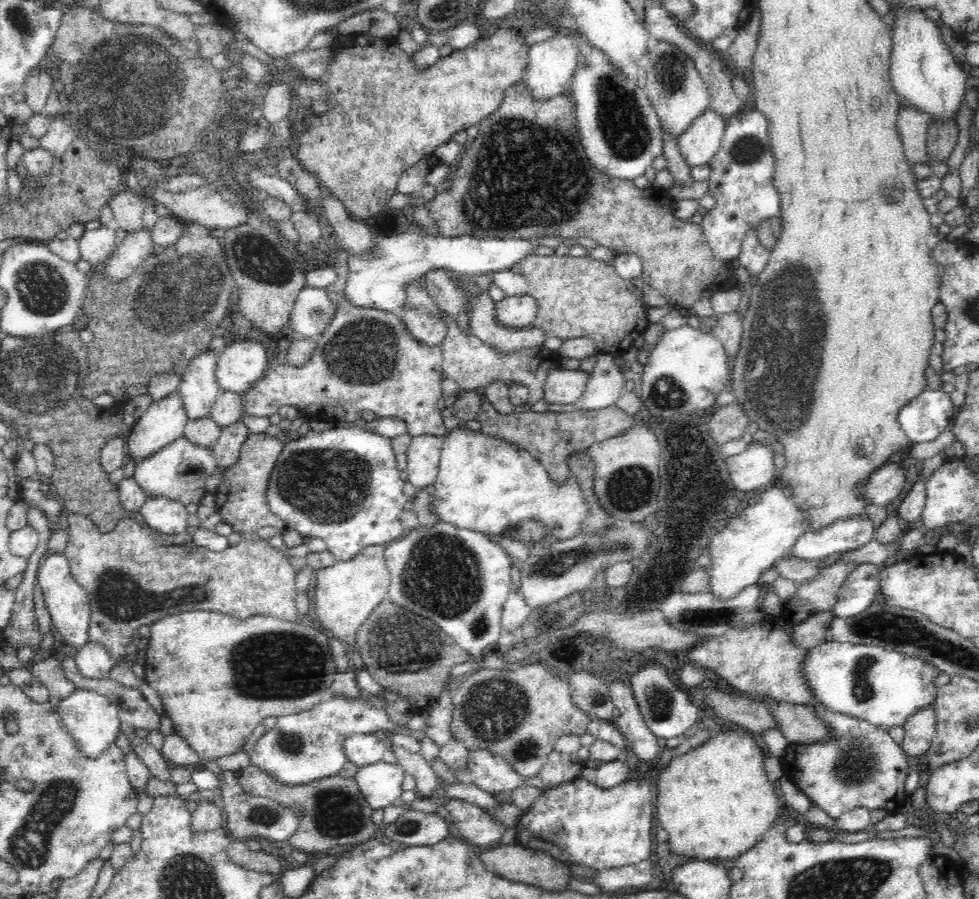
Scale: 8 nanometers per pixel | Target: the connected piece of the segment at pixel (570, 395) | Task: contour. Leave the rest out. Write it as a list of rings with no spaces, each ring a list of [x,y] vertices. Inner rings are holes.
[[[552,364],[541,386],[541,398],[549,404],[574,404],[580,400],[589,377],[590,373],[582,370],[564,370]]]

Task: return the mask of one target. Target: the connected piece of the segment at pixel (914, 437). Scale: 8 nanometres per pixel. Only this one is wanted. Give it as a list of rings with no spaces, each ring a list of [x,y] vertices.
[[[924,389],[900,409],[898,421],[908,441],[916,445],[935,440],[951,424],[953,414],[950,394]]]

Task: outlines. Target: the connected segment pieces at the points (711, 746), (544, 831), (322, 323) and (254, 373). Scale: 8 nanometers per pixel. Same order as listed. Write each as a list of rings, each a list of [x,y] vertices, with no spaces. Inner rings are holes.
[[[726,725],[713,734],[700,746],[673,758],[658,776],[658,800],[656,814],[662,828],[668,830],[669,850],[674,854],[692,856],[698,860],[736,860],[746,851],[751,850],[768,832],[774,820],[783,814],[785,806],[781,805],[772,783],[767,778],[764,767],[766,750],[756,743],[754,736],[747,729],[726,729]]]
[[[580,775],[571,782],[558,786],[544,785],[544,794],[536,800],[534,806],[523,812],[516,826],[516,844],[532,848],[534,851],[546,851],[552,859],[560,860],[566,865],[581,864],[592,870],[606,870],[630,866],[650,859],[652,856],[652,784],[648,780],[634,776],[627,782],[618,784],[608,790],[589,785]]]
[[[306,287],[293,305],[287,328],[299,338],[316,339],[330,326],[336,313],[334,300],[328,298],[326,291]]]
[[[236,340],[220,354],[214,377],[222,392],[242,395],[265,374],[268,364],[264,344],[254,340]]]

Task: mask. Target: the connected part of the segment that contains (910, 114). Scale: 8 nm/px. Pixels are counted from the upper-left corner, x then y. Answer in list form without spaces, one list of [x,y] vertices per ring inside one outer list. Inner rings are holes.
[[[900,107],[896,116],[906,158],[914,165],[926,164],[930,166],[934,176],[943,178],[948,176],[948,163],[945,160],[936,161],[930,157],[926,146],[926,138],[930,120],[920,110],[912,107]]]

